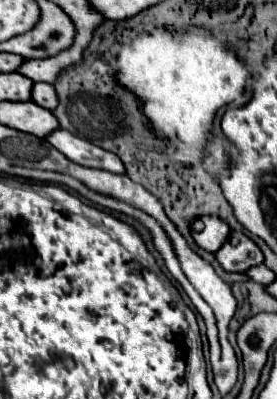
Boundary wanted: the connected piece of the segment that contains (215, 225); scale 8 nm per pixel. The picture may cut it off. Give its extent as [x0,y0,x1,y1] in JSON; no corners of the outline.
[193,217,231,253]

